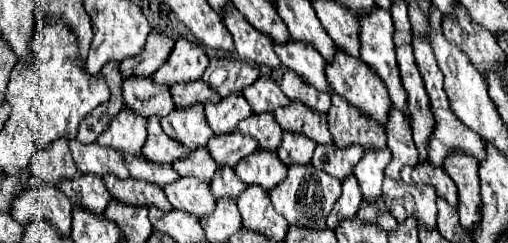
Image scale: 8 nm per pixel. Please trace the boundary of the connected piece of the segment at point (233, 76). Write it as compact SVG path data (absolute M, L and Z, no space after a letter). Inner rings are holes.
M210 59L210 65L208 65L202 79L208 81L212 71L218 69L218 67L224 67L228 71L228 79L220 87L216 87L216 91L222 97L228 97L230 93L242 91L244 87L252 85L260 75L260 69L256 65L244 65L242 61L234 61L234 59Z

